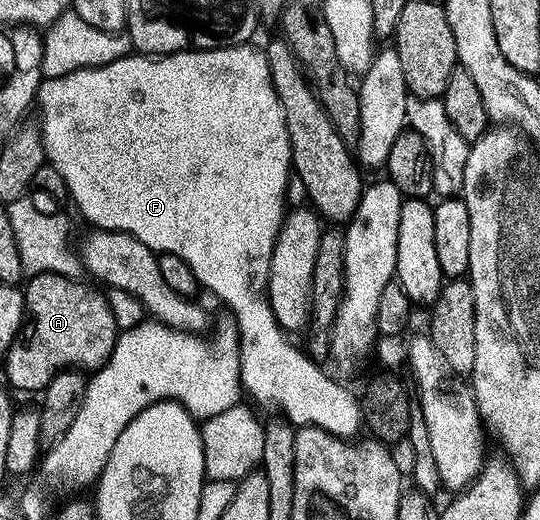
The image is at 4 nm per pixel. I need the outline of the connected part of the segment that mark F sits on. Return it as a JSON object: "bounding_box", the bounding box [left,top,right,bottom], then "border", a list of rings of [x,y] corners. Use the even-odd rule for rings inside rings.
{"bounding_box":[37,44,361,439],"border":[[[250,44],[234,45],[232,49],[197,49],[166,55],[128,55],[117,59],[108,65],[99,65],[95,69],[78,69],[69,75],[48,77],[39,84],[37,110],[43,120],[41,136],[43,152],[46,160],[65,179],[70,200],[75,200],[79,213],[85,220],[99,231],[112,233],[128,233],[136,237],[145,247],[156,254],[172,253],[181,255],[185,263],[193,271],[204,290],[208,289],[215,297],[220,297],[229,308],[235,311],[237,324],[237,348],[239,351],[239,377],[241,385],[248,394],[267,393],[267,397],[275,397],[278,402],[277,410],[295,427],[316,425],[325,429],[335,437],[351,439],[361,429],[361,405],[343,385],[338,385],[331,377],[318,377],[310,373],[313,362],[302,348],[294,349],[287,342],[288,334],[280,328],[270,303],[265,299],[267,276],[270,269],[270,257],[273,255],[274,243],[278,231],[283,225],[285,206],[283,207],[283,192],[287,189],[287,173],[292,172],[291,140],[285,127],[285,115],[281,111],[281,103],[277,91],[271,82],[271,72],[267,62],[266,52],[251,49]],[[327,412],[327,417],[318,417],[315,413]]]}

